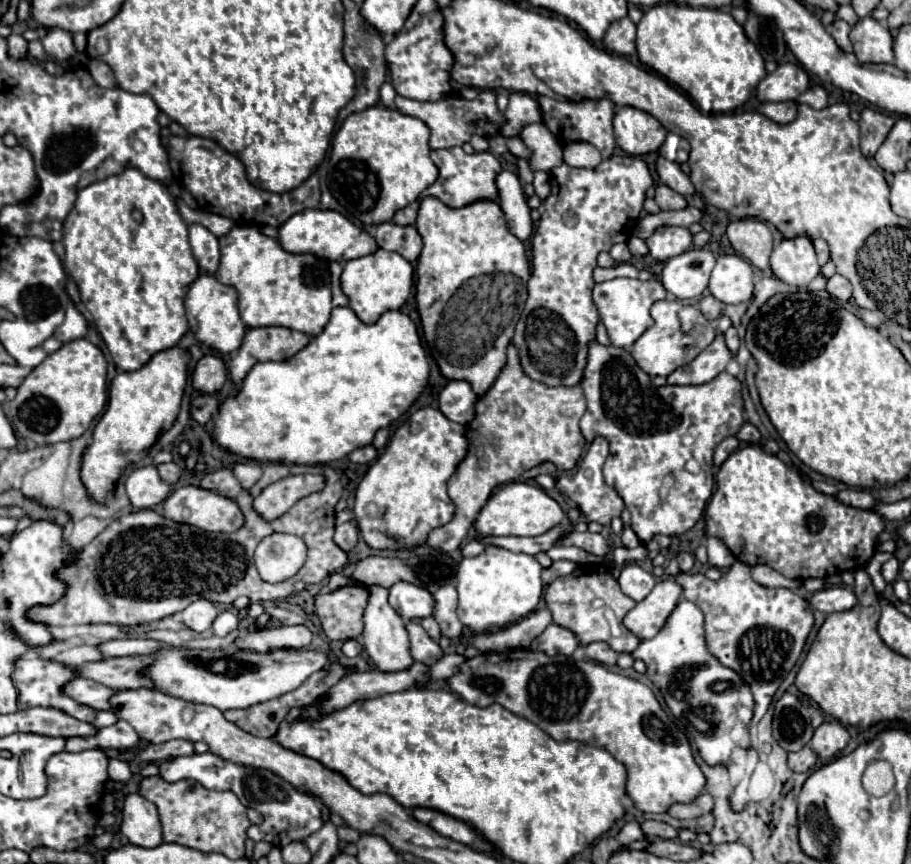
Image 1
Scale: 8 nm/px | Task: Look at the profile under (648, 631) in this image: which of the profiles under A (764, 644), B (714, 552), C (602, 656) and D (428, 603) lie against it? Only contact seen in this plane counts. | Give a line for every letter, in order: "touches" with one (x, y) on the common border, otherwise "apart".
A: touches (679, 585)
B: apart
C: apart
D: apart

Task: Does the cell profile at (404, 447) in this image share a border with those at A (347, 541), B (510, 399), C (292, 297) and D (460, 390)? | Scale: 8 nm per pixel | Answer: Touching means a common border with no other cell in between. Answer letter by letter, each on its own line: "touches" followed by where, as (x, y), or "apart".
A: touches (354, 524)
B: touches (447, 488)
C: apart
D: touches (449, 418)

